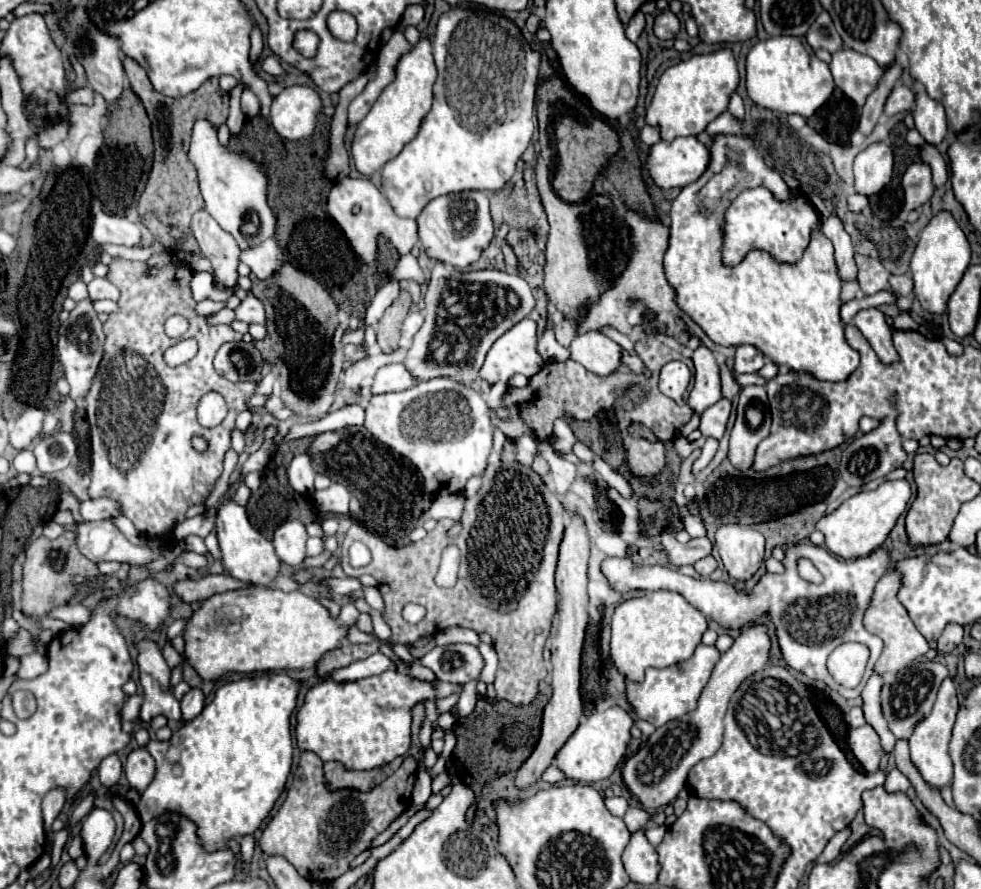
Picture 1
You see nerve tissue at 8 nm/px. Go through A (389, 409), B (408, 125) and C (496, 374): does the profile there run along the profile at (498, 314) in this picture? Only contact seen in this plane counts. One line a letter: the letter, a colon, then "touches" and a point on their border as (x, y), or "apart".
A: touches (449, 378)
B: apart
C: touches (494, 342)

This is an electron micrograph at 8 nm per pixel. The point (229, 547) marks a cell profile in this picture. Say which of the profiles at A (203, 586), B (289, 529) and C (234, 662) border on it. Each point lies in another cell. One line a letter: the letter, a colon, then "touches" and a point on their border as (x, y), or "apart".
A: touches (235, 578)
B: touches (276, 553)
C: touches (258, 585)

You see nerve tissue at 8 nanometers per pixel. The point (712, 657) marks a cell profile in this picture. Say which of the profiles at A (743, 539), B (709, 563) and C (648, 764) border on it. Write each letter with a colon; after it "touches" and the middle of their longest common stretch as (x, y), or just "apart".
A: apart
B: apart
C: touches (698, 697)

